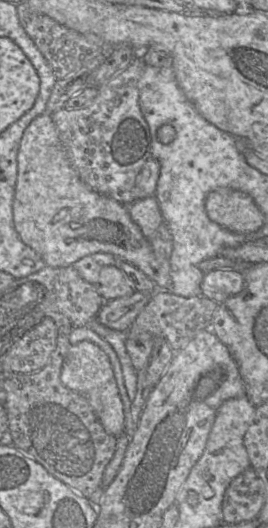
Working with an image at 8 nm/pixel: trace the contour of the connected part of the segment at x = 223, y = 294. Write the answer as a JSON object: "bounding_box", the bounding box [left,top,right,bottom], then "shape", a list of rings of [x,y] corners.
{"bounding_box":[201,269,245,303],"shape":[[[215,269],[201,281],[201,295],[221,303],[239,293],[245,284],[245,275],[239,270]]]}

